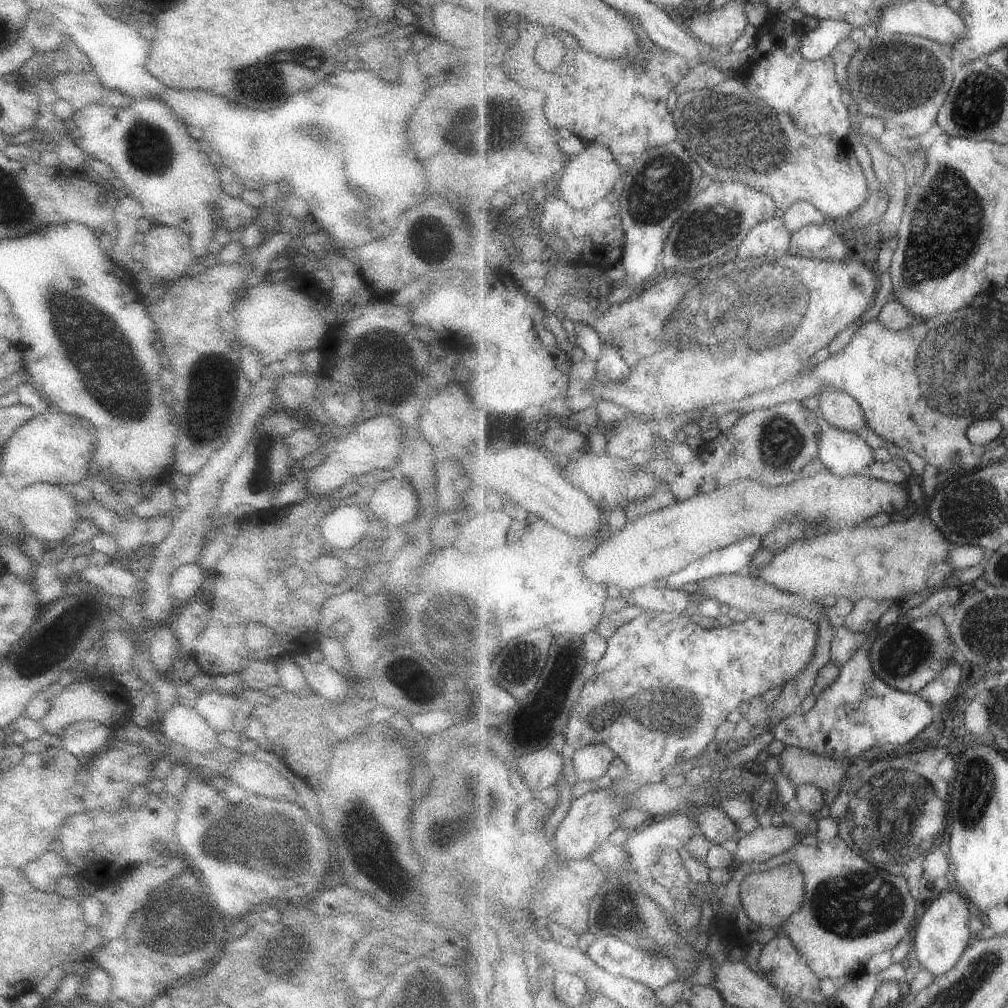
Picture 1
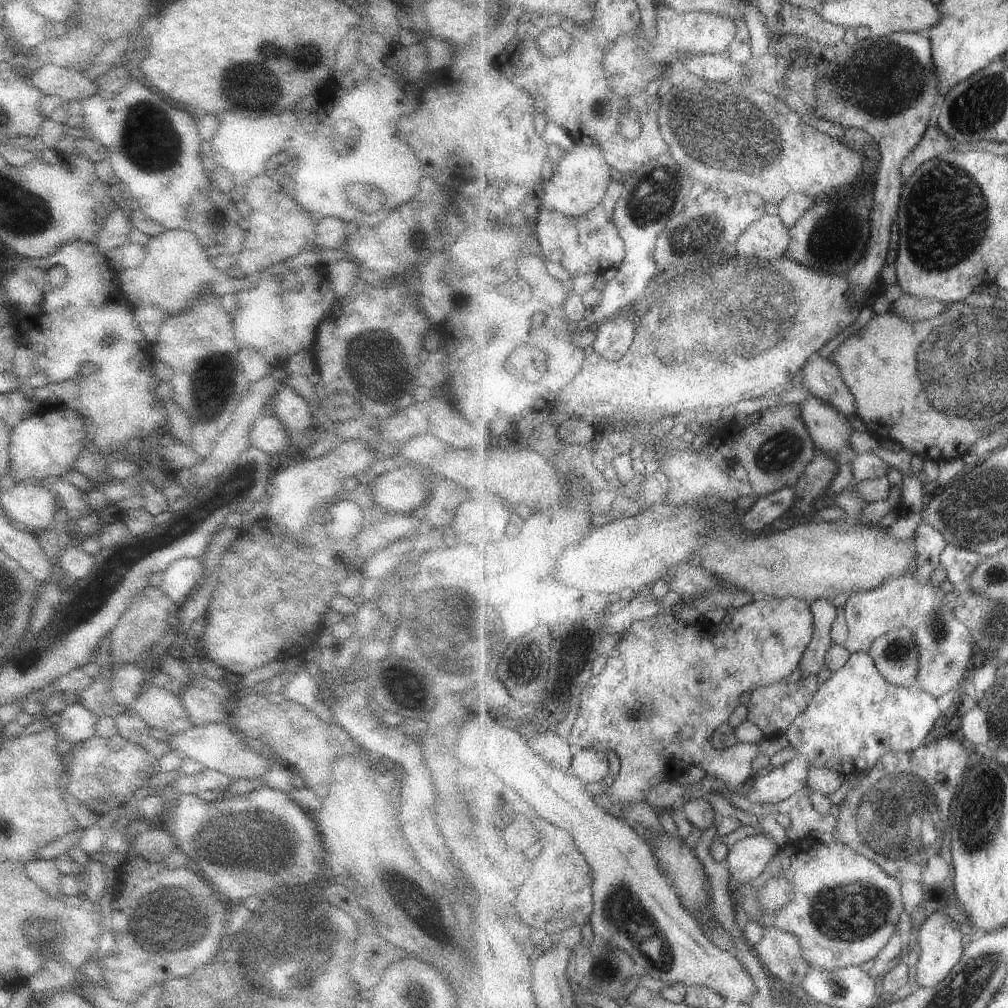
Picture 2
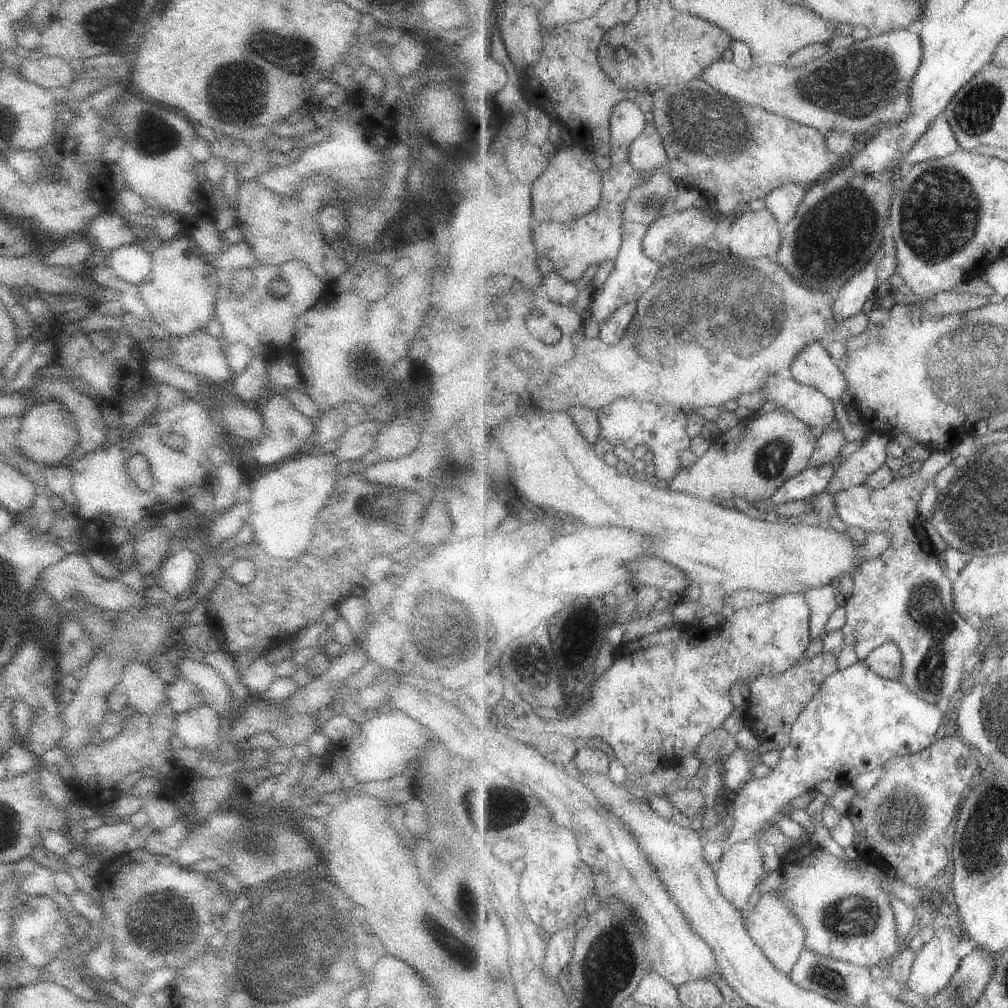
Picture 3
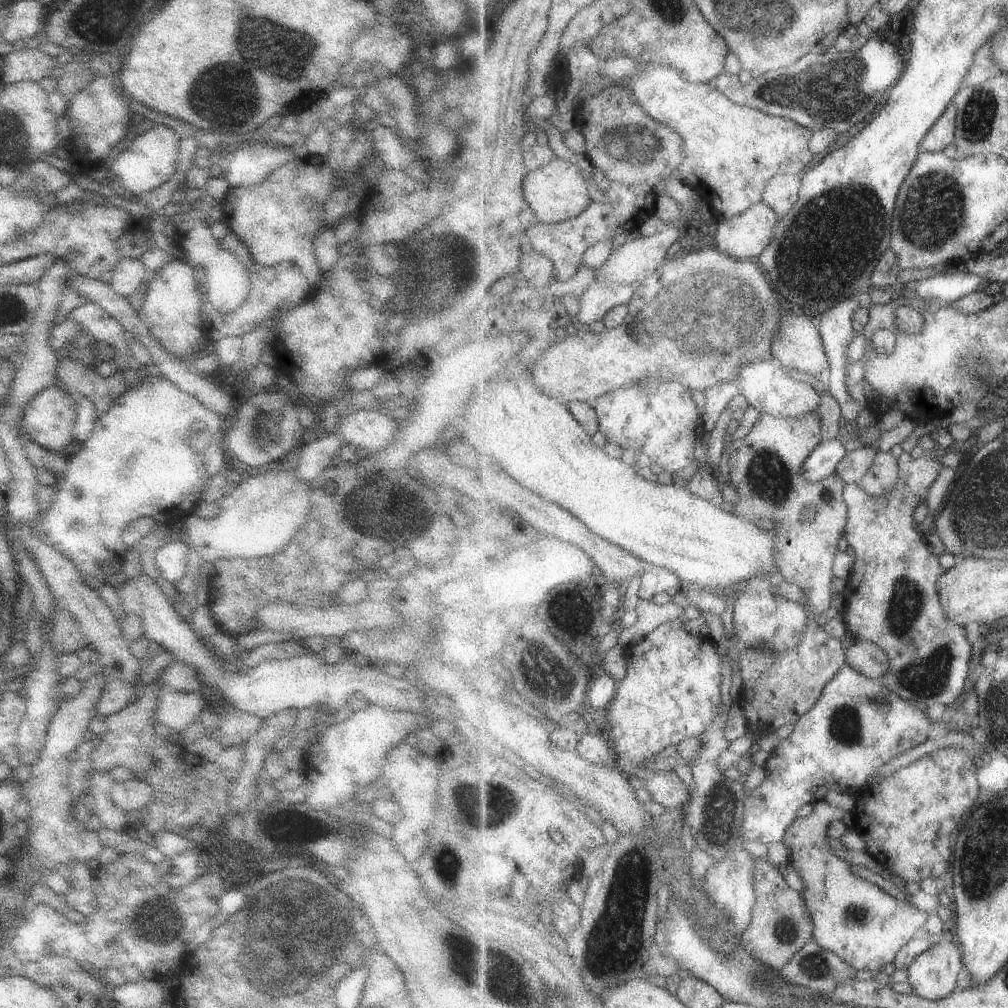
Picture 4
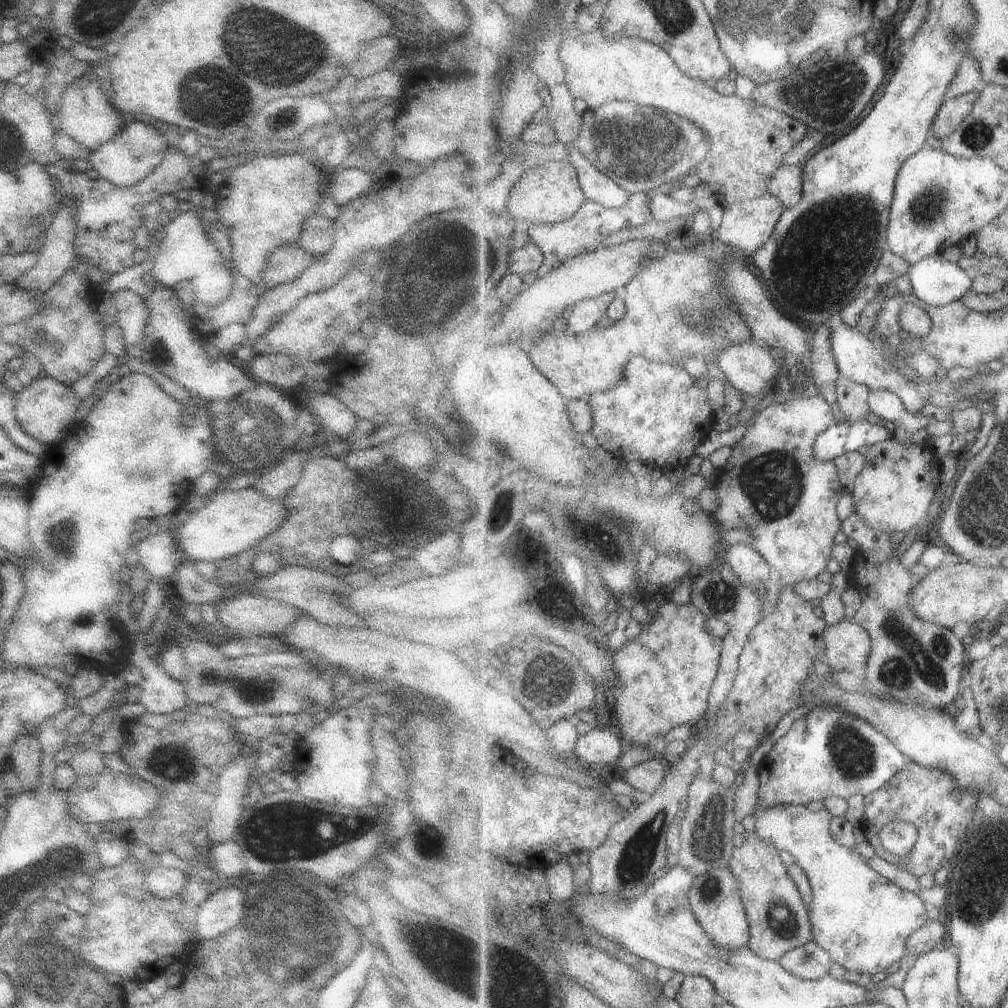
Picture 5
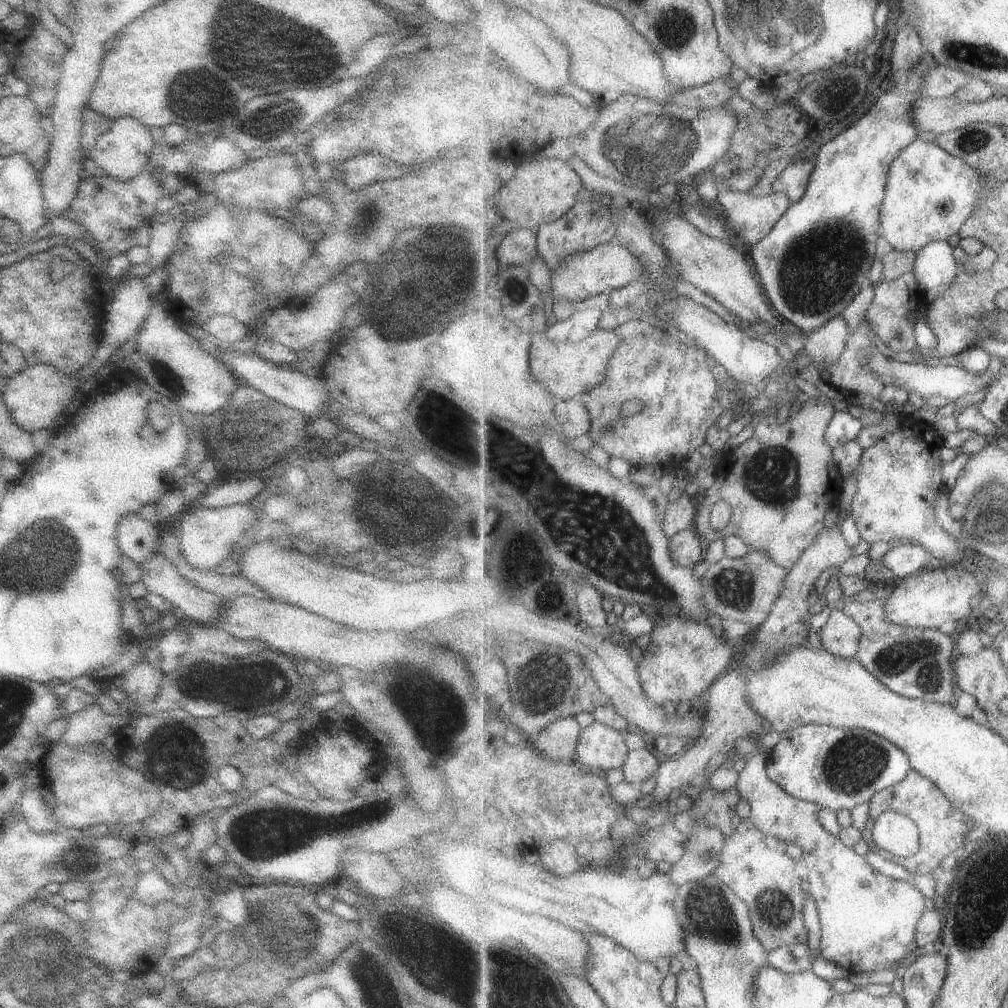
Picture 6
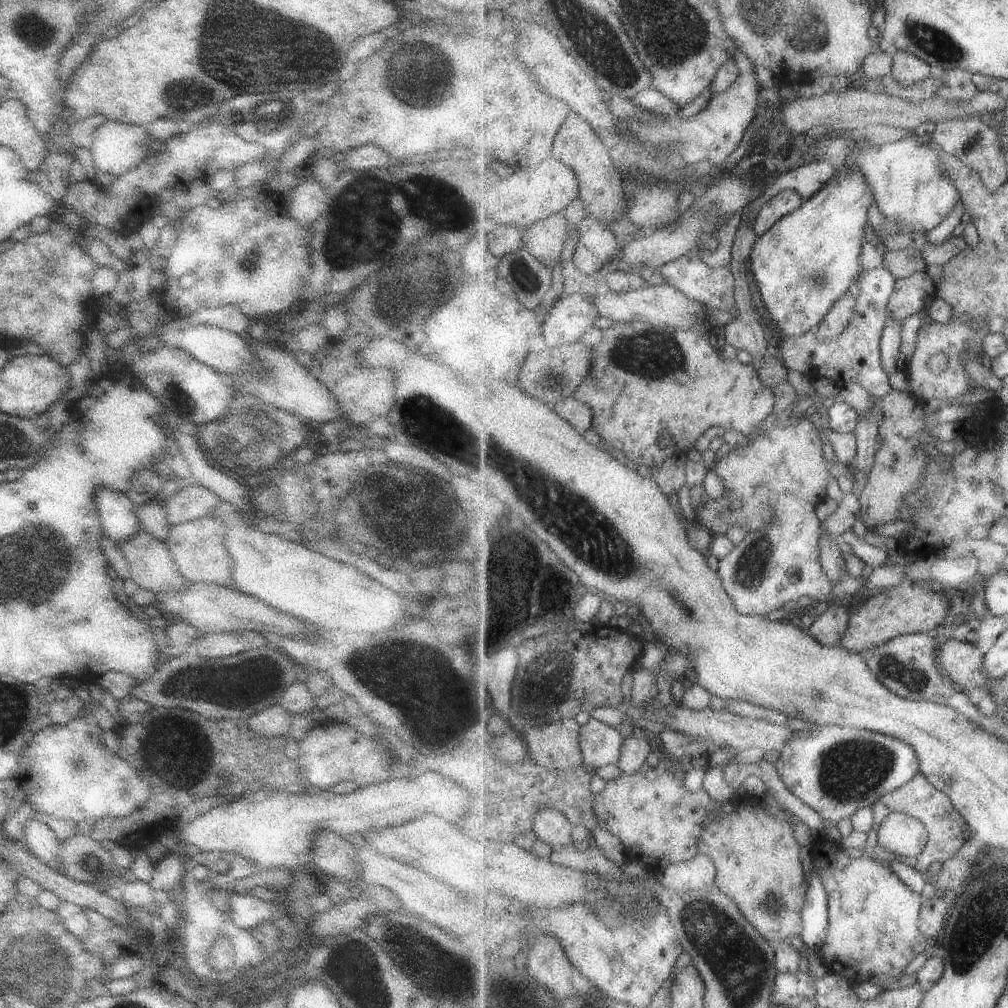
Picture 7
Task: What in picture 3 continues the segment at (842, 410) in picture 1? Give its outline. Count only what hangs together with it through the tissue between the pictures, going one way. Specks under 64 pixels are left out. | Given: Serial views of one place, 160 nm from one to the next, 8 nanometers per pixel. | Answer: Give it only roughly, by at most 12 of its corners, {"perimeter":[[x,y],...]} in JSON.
{"perimeter":[[820,342],[806,346],[789,370],[832,401],[849,393],[838,360]]}

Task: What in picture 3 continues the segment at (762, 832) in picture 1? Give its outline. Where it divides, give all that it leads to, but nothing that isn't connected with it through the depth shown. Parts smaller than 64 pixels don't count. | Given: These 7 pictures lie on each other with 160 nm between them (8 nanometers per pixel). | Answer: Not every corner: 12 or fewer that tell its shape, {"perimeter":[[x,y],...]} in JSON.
{"perimeter":[[755,839],[734,844],[715,867],[722,893],[739,909],[766,876]]}

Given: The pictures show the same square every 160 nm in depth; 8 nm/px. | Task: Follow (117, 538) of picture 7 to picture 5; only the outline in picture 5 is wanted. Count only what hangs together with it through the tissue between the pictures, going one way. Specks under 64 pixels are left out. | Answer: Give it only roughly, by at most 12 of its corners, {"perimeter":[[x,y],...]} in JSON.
{"perimeter":[[170,530],[135,544],[140,565],[165,585],[183,554]]}

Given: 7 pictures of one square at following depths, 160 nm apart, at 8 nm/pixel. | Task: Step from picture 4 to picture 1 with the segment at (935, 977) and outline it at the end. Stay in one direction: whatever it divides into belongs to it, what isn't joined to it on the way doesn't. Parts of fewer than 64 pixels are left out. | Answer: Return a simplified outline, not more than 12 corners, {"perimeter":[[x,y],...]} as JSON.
{"perimeter":[[945,890],[913,928],[921,968],[953,969],[973,940],[969,904]]}

